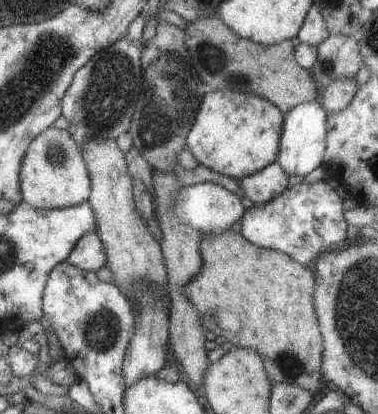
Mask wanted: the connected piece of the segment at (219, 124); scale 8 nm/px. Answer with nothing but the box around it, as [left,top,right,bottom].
[186,90,284,180]

